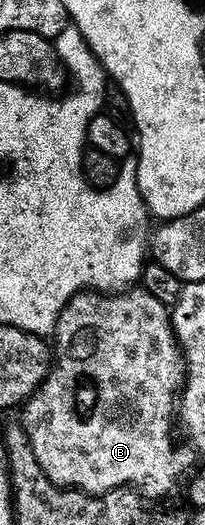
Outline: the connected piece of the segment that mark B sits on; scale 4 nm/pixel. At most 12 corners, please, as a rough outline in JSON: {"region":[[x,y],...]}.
{"region":[[143,288],[81,292],[23,403],[55,486],[160,498],[186,367]]}

